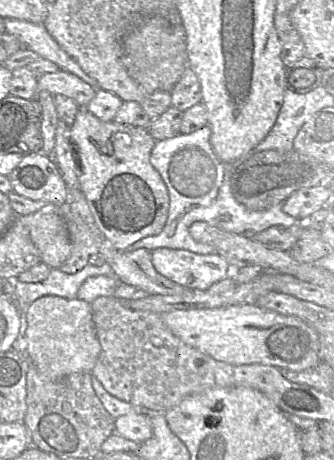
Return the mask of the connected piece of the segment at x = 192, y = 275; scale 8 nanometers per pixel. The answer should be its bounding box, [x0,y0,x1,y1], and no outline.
[152,248,233,290]

